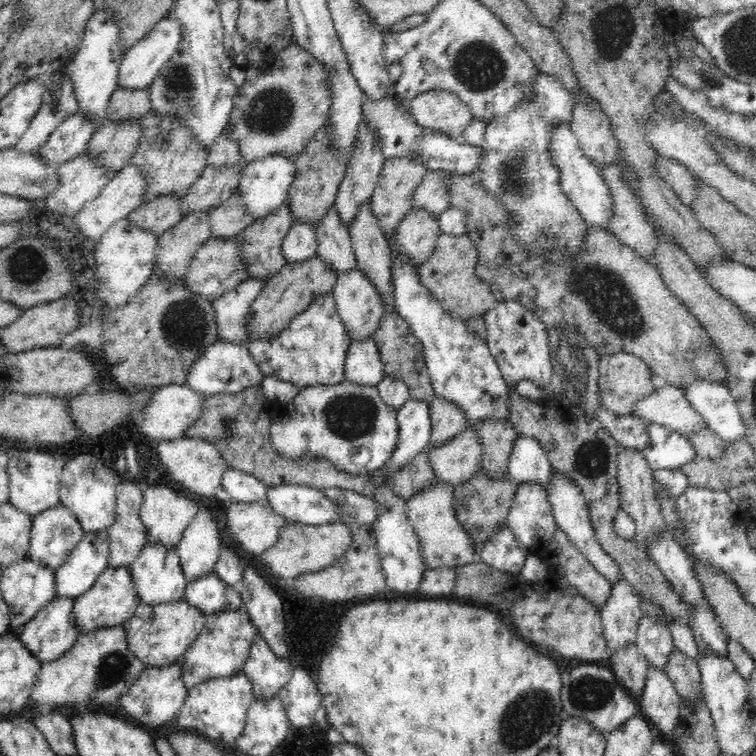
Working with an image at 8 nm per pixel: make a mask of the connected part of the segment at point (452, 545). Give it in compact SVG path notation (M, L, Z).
M444 481L420 489L407 501L407 517L418 535L427 570L418 590L422 596L450 598L456 586L456 570L474 562L476 549L472 537L456 518L454 487Z

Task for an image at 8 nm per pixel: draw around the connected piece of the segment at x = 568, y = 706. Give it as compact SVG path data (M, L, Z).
M594 662L582 664L568 674L562 688L562 704L564 704L564 712L590 722L607 737L617 726L640 712L636 702L628 694L629 692L617 682L609 666L602 668L602 666L596 666Z

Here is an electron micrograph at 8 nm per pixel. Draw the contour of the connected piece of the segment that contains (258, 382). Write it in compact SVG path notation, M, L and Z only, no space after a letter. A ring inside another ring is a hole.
M219 340L210 344L202 352L202 356L192 364L192 368L186 376L186 384L203 396L211 396L222 393L236 394L236 392L242 392L248 387L262 386L263 379L263 372L250 354L245 342L234 344ZM222 368L228 368L231 372L230 379L227 382L218 377L218 372Z

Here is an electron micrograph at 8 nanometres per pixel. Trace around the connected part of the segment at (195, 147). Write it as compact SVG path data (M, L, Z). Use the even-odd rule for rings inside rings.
M151 110L140 118L140 122L142 137L131 165L145 175L147 190L143 202L148 204L148 200L158 196L184 198L207 166L207 149L199 144L187 126L176 124L172 115L158 115Z

